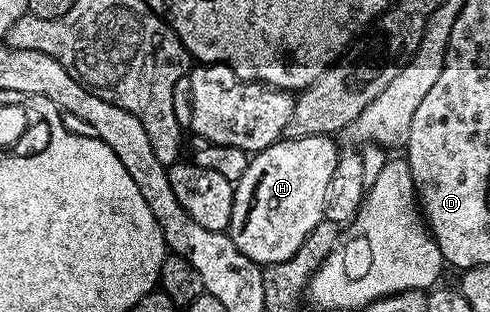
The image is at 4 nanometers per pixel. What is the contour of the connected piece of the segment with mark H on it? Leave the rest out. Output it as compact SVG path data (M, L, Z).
M333 136L286 137L251 156L244 175L240 175L234 186L232 219L228 230L232 243L236 243L236 247L248 255L248 259L263 267L292 259L292 255L300 251L300 243L312 235L312 227L324 220L324 194L340 156L340 149L334 146L334 141Z

